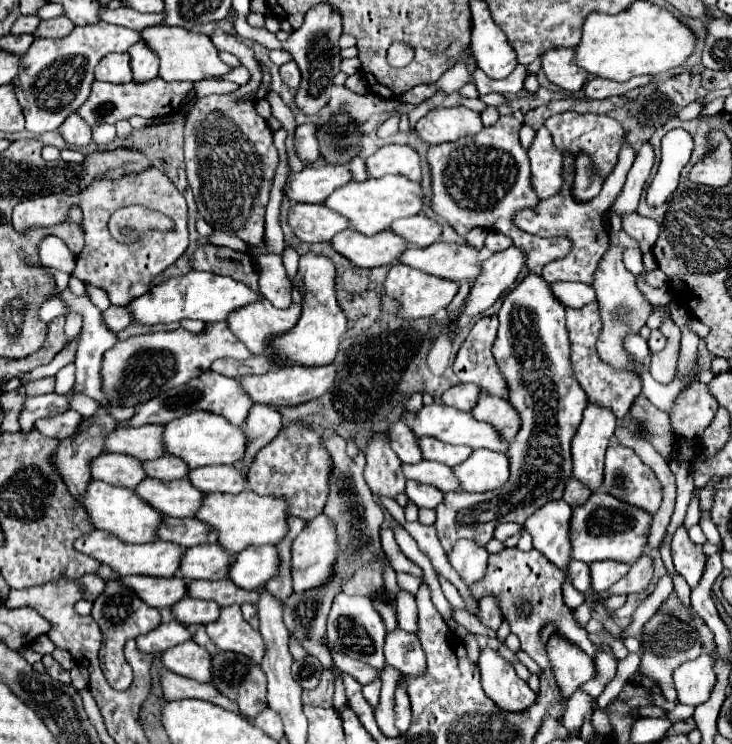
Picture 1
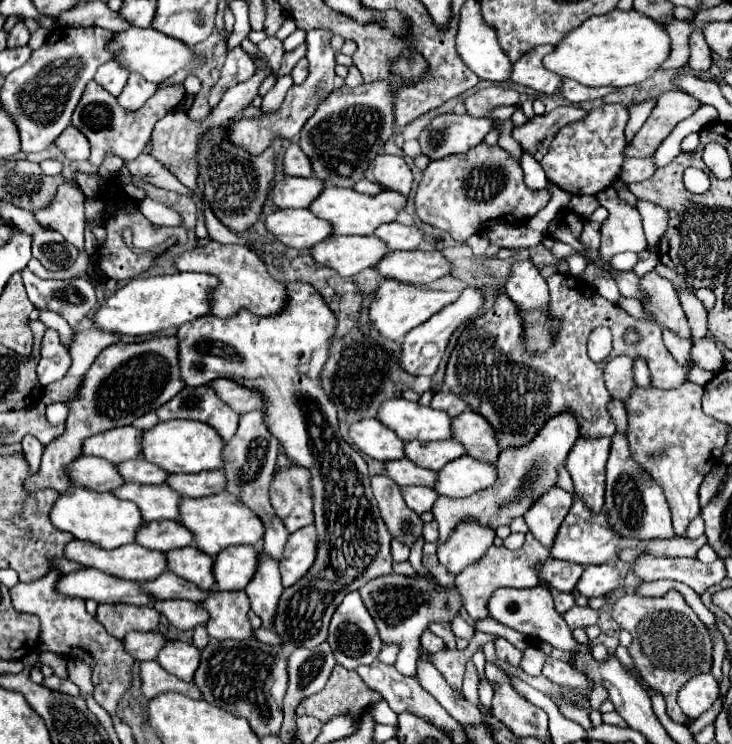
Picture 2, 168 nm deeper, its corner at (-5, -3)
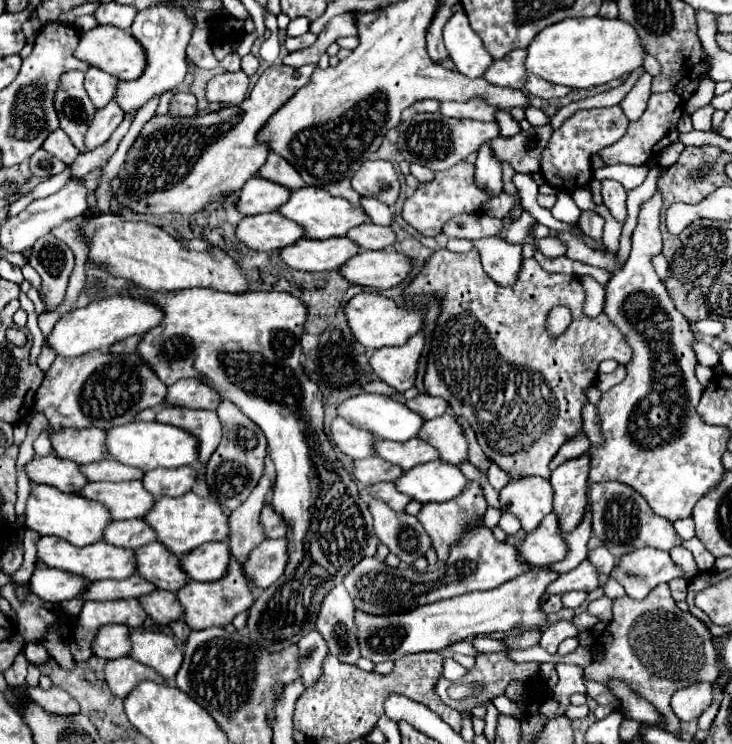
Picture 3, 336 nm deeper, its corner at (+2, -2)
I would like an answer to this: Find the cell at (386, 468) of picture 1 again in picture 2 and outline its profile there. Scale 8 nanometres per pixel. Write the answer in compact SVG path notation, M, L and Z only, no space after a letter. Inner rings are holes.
M379 474L379 476L371 476L371 488L379 504L383 522L387 524L387 530L391 532L391 536L411 546L413 540L421 536L423 522L415 512L411 512L411 508L407 508L401 496L401 486L395 484L389 476Z

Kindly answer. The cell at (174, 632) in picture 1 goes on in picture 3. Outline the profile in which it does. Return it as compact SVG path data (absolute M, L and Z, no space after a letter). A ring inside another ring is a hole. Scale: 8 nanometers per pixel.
M104 625L94 637L92 653L102 659L118 659L130 651L130 629L122 625Z

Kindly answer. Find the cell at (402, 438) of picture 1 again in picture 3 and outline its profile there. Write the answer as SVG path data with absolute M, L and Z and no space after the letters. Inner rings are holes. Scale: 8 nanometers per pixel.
M336 417L330 425L330 441L350 459L364 459L374 453L372 449L374 435L352 427L350 423L346 423L340 417Z

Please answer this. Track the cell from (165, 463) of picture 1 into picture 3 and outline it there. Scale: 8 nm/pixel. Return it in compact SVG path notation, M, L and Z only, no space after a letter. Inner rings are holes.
M102 459L96 463L80 465L80 473L88 481L128 481L128 479L142 479L144 471L126 467L122 463L116 463L112 459Z

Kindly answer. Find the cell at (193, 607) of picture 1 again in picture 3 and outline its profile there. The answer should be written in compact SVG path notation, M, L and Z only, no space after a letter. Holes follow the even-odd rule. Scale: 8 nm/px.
M156 589L150 595L142 595L138 601L144 607L146 615L158 625L170 625L172 621L178 621L182 617L180 603L178 603L176 595L172 595L172 591Z

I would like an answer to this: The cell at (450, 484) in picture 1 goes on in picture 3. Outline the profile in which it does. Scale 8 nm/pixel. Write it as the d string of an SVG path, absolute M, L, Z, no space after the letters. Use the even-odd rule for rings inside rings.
M372 455L352 463L352 477L360 485L376 485L382 481L396 481L400 477L400 467Z

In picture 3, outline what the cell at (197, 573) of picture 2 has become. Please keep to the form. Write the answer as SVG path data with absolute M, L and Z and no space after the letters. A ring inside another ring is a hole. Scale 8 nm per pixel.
M154 541L134 549L136 573L156 585L156 589L178 591L186 585L188 575L180 567L180 557L172 555L162 543Z

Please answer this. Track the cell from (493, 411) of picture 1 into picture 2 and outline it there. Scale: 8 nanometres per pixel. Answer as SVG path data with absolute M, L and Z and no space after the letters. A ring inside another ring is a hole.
M471 408L453 420L453 438L467 448L469 456L481 462L495 464L501 450L491 424L487 424L477 412L471 412Z

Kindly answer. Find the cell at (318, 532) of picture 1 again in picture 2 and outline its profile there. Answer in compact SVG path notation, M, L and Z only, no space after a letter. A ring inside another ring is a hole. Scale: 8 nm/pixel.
M311 524L301 528L299 532L293 532L287 540L283 562L279 564L283 586L289 588L297 580L301 580L313 562L315 562L315 526Z

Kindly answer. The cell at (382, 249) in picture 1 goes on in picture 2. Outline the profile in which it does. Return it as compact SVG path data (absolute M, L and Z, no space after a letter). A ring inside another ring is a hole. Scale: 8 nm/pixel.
M329 236L327 240L319 242L311 254L313 258L323 264L329 266L333 270L337 270L341 276L355 276L359 272L363 272L365 268L377 266L377 260L381 260L385 254L389 252L387 244L383 244L383 240L379 240L379 236Z

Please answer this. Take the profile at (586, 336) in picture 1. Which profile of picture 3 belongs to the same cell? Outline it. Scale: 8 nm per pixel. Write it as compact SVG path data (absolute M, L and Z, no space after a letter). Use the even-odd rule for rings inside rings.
M438 249L426 261L418 277L402 289L402 295L404 299L414 295L434 295L440 301L442 309L432 331L424 389L428 395L446 399L456 415L472 425L486 457L502 471L508 471L508 475L540 475L550 479L550 461L564 441L582 429L580 409L588 403L584 389L594 383L600 361L613 359L626 365L630 359L630 347L626 345L624 335L604 313L596 319L588 319L582 313L584 289L580 281L574 275L546 273L536 259L522 259L516 283L512 287L500 287L482 269L476 249L468 253ZM556 305L566 305L572 311L572 327L558 339L552 339L544 329L544 321L548 311Z

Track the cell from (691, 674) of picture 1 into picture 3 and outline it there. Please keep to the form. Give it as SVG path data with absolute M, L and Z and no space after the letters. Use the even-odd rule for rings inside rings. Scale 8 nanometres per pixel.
M694 683L672 695L672 711L680 721L698 719L712 703L712 685Z

